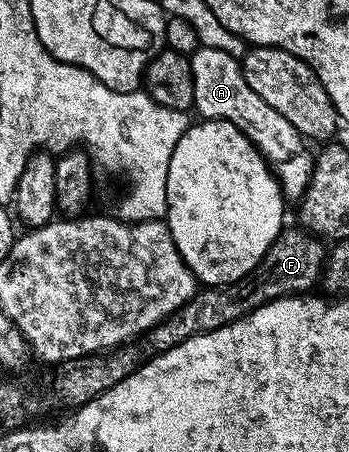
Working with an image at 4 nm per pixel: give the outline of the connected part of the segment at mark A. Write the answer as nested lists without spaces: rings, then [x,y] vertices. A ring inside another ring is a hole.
[[[198,45],[194,54],[188,55],[191,64],[191,76],[195,84],[193,110],[202,119],[220,120],[235,124],[243,136],[258,151],[261,158],[272,171],[276,182],[280,186],[282,195],[289,200],[300,200],[305,195],[307,184],[311,180],[314,155],[309,154],[306,139],[293,125],[287,116],[275,112],[267,100],[263,100],[255,92],[251,92],[251,84],[241,71],[241,63],[234,55],[217,48]]]

